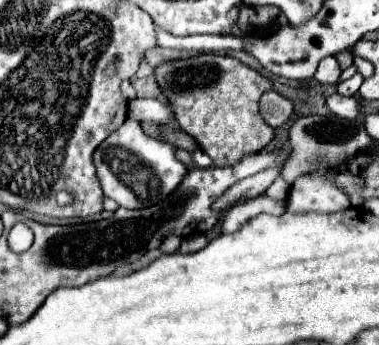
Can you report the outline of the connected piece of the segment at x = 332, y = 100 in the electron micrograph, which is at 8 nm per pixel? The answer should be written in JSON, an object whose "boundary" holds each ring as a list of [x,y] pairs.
{"boundary":[[[339,93],[327,99],[327,107],[333,115],[341,119],[357,119],[361,115],[361,99],[359,97],[343,97]]]}

